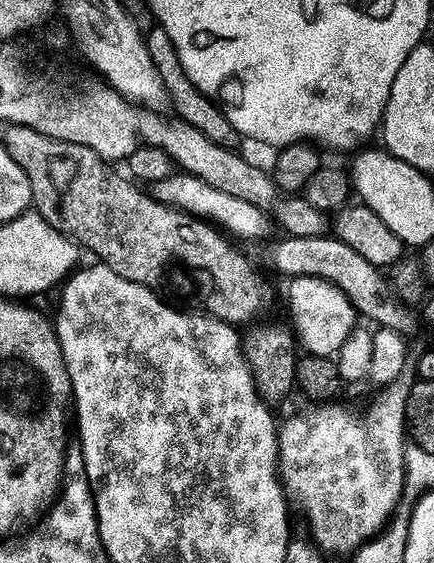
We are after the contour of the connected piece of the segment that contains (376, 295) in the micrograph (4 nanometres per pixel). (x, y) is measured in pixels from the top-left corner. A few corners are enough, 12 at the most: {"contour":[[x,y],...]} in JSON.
{"contour":[[283,237],[266,262],[286,280],[338,286],[375,327],[407,332],[387,275],[339,238]]}

